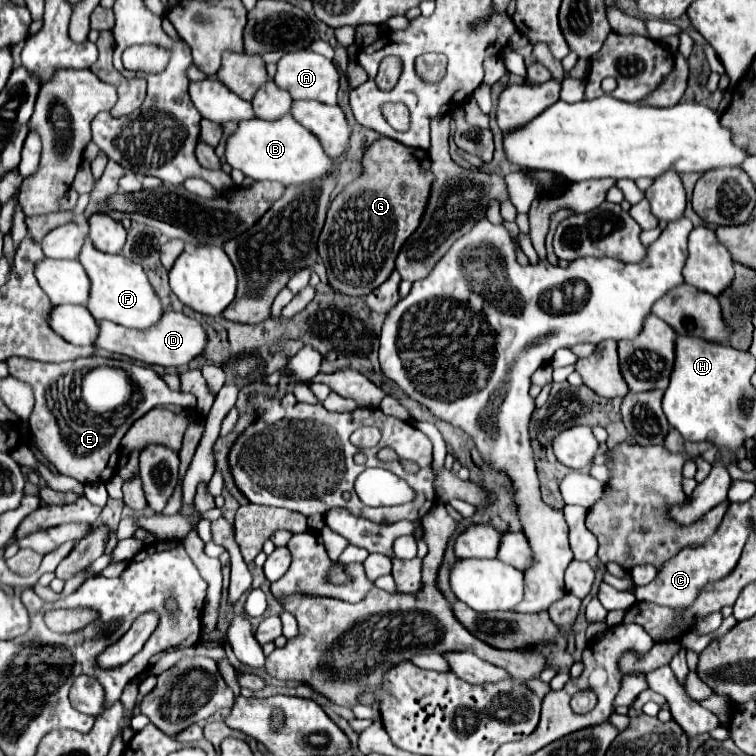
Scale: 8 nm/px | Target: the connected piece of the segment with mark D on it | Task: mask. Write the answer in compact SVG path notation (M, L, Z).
M163 312L163 316L149 328L137 330L137 328L125 328L115 322L101 320L99 334L95 340L97 348L103 348L107 352L123 354L133 360L139 360L143 364L157 364L157 366L183 366L189 364L199 352L203 352L207 344L207 334L203 332L201 324L181 312Z

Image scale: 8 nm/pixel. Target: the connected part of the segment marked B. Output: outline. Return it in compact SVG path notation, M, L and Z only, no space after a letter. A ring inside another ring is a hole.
M291 114L279 120L243 120L225 142L225 160L253 180L277 180L285 186L305 184L333 170L333 160L323 152L319 140L307 132Z

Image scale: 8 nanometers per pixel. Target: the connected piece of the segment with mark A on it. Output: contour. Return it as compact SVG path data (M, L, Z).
M299 50L285 54L277 62L277 74L273 78L279 88L287 90L293 100L317 100L323 104L337 104L337 90L339 90L339 72L331 60L311 50Z

